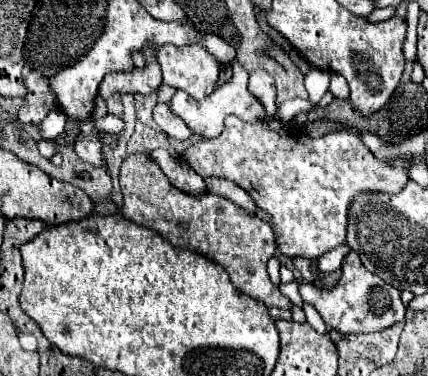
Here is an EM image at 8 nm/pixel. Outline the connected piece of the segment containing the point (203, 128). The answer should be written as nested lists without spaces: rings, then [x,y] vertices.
[[[232,64],[232,66],[234,66],[232,80],[226,82],[224,86],[218,86],[208,98],[196,102],[186,92],[176,92],[174,98],[170,100],[170,110],[176,116],[180,116],[192,132],[196,132],[196,134],[200,134],[204,138],[216,138],[216,136],[220,136],[222,130],[224,130],[224,118],[230,116],[230,114],[238,116],[244,122],[260,122],[260,120],[266,118],[262,102],[256,96],[252,96],[250,90],[248,90],[248,74],[238,64]]]

